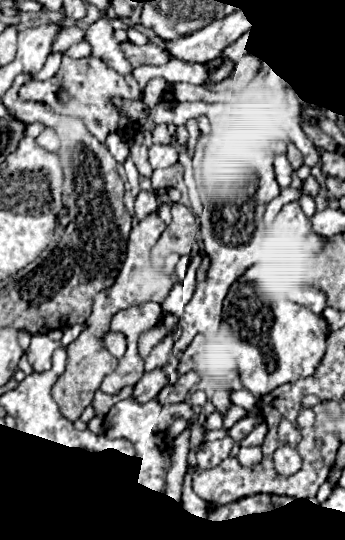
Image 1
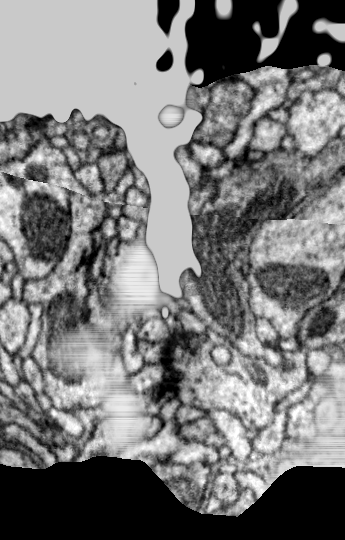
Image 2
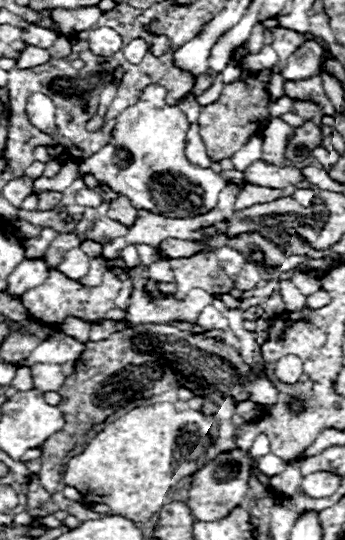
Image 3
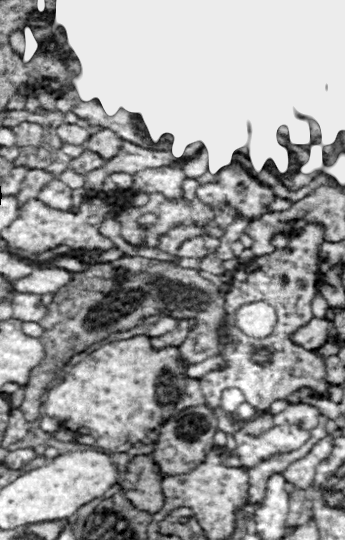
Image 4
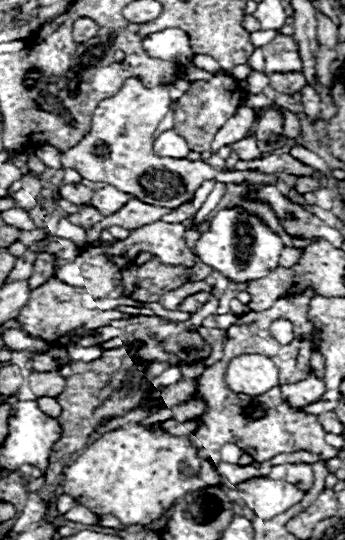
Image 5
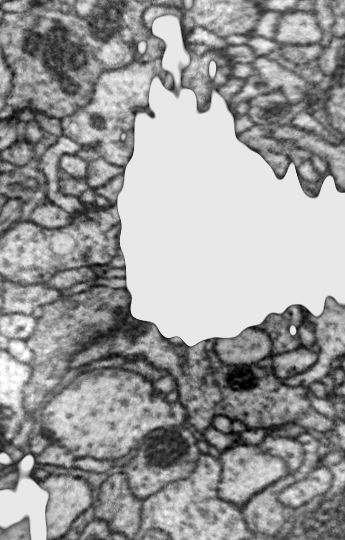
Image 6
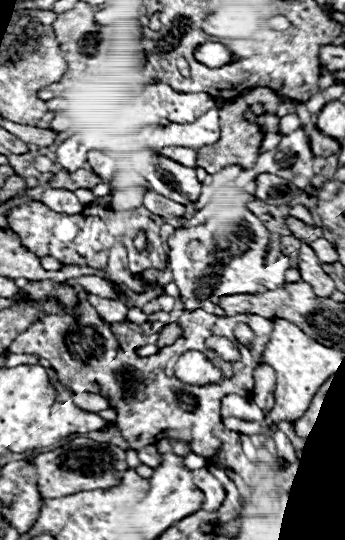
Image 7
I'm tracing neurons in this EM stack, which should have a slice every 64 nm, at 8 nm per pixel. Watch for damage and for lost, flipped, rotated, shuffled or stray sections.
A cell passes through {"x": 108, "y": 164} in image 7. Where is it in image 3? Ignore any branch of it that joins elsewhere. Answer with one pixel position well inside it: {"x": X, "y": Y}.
{"x": 87, "y": 199}

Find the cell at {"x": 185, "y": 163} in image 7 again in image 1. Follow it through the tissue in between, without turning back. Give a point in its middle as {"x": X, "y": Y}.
{"x": 311, "y": 298}

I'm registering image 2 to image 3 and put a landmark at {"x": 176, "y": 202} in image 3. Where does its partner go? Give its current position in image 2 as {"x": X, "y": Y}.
{"x": 54, "y": 232}

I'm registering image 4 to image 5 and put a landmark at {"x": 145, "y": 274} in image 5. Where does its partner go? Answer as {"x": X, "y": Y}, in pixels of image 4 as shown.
{"x": 145, "y": 219}

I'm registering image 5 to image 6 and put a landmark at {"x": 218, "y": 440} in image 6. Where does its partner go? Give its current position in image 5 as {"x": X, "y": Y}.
{"x": 229, "y": 471}

